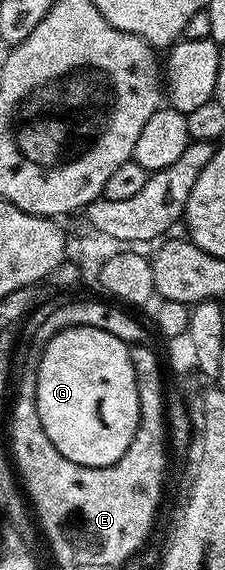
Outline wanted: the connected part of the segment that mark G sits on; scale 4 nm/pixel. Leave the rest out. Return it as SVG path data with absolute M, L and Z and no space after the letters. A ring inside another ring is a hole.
M91 326L64 328L46 343L38 362L39 418L43 422L43 430L47 430L47 438L51 438L55 450L59 450L63 458L79 466L106 468L119 462L127 446L131 446L137 425L141 423L141 392L135 382L129 350L130 345L115 338L115 334L107 334L107 330L95 330Z

